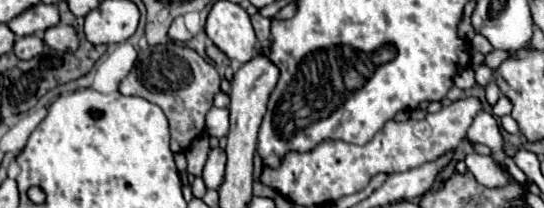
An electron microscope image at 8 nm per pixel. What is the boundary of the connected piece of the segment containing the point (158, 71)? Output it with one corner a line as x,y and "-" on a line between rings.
163,43
139,51
133,71
121,81
119,93
143,97
163,109
171,127
171,151
187,151
189,145
205,131
205,115
213,107
213,97
219,93
219,73
193,49
177,43

